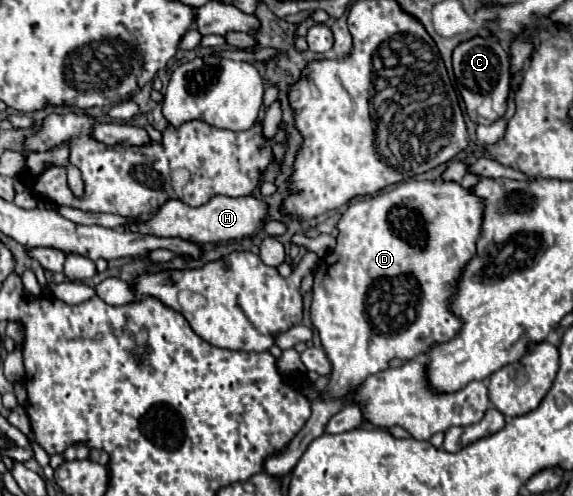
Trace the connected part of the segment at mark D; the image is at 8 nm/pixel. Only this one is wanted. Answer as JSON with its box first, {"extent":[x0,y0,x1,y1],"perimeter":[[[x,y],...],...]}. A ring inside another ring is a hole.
{"extent":[266,178,484,476],"perimeter":[[[442,178],[420,180],[406,190],[402,182],[390,192],[348,204],[346,212],[338,220],[336,248],[320,260],[324,266],[316,268],[310,308],[312,324],[318,330],[334,372],[328,386],[311,403],[312,416],[306,426],[298,432],[298,436],[294,436],[284,452],[266,460],[266,472],[272,476],[288,474],[308,444],[324,434],[328,420],[352,400],[352,394],[364,384],[368,376],[386,370],[390,360],[414,360],[416,356],[424,356],[434,346],[452,340],[462,330],[462,318],[452,312],[452,302],[456,298],[464,266],[476,254],[484,206],[484,200],[478,198],[472,188],[464,188],[460,182]]]}

